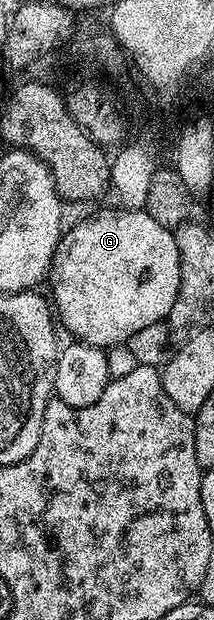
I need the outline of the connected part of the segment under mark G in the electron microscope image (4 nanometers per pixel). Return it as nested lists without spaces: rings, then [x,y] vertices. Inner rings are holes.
[[[144,209],[140,211],[116,210],[97,211],[94,215],[89,215],[86,219],[79,220],[70,231],[68,228],[57,243],[57,248],[53,253],[53,262],[47,276],[47,283],[53,286],[51,303],[55,308],[55,315],[59,320],[60,326],[62,328],[65,326],[73,334],[72,338],[74,340],[89,343],[92,347],[100,347],[102,349],[128,344],[129,338],[135,333],[139,333],[139,329],[162,322],[175,305],[177,294],[179,293],[179,281],[181,280],[181,258],[179,257],[179,249],[172,230],[159,225],[159,221],[155,221],[155,217],[151,217],[149,212]]]

